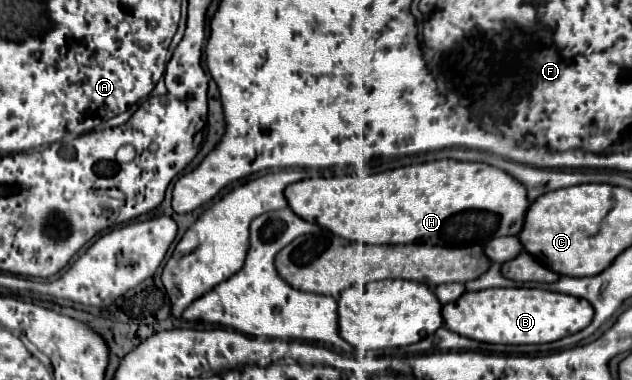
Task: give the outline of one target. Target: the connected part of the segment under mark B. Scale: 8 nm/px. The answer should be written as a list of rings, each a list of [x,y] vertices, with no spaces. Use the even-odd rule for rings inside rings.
[[[512,287],[464,293],[458,301],[446,303],[442,307],[442,317],[446,329],[468,339],[502,345],[538,345],[552,343],[566,335],[582,331],[586,325],[590,325],[594,309],[586,299],[572,295],[552,293],[544,289]]]

